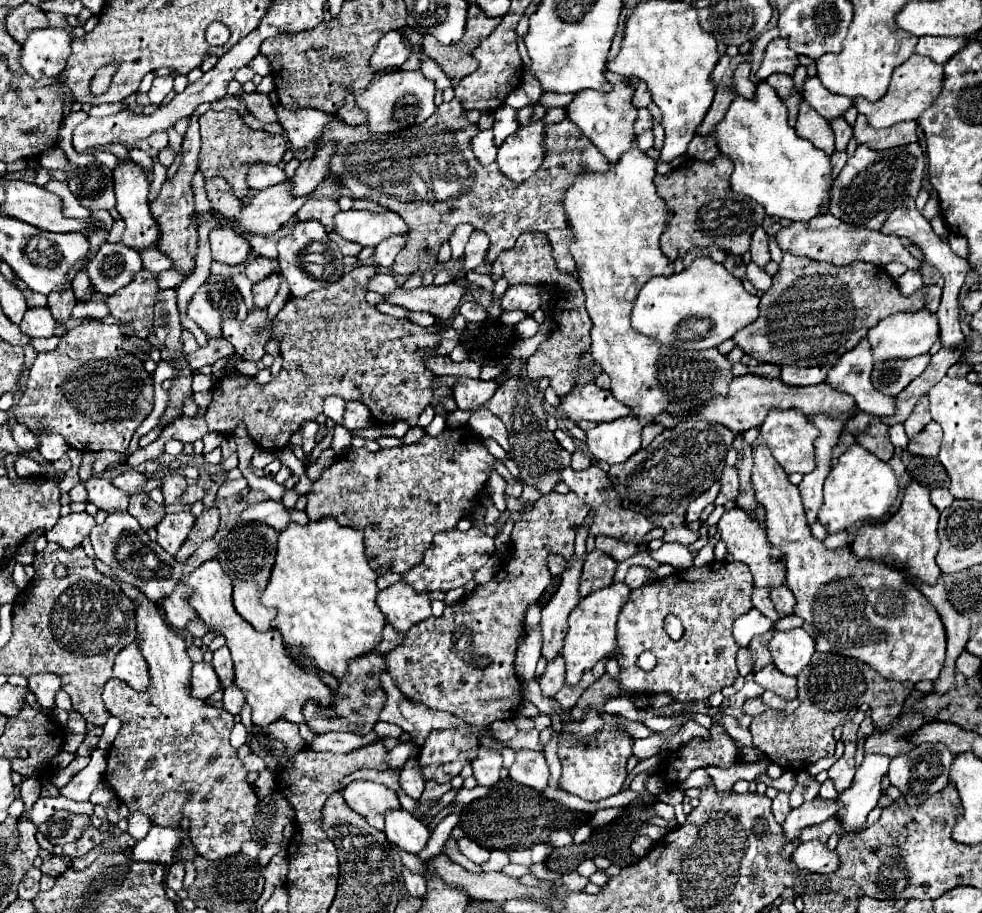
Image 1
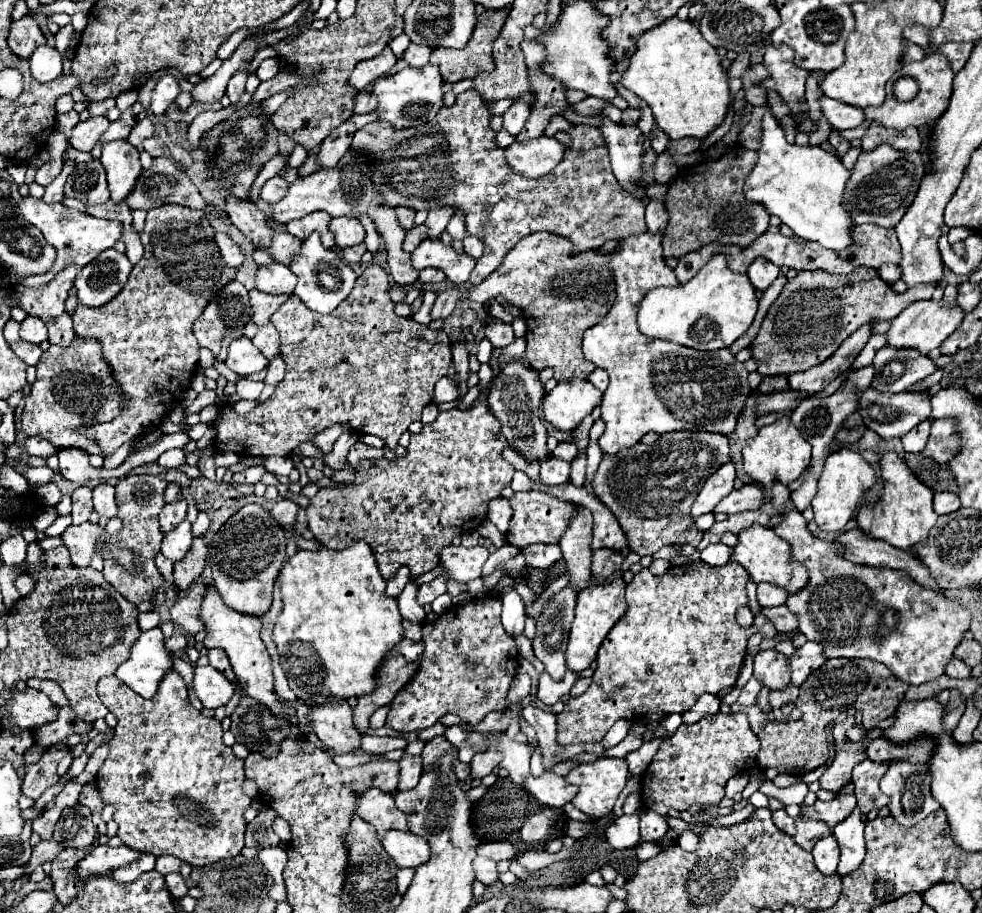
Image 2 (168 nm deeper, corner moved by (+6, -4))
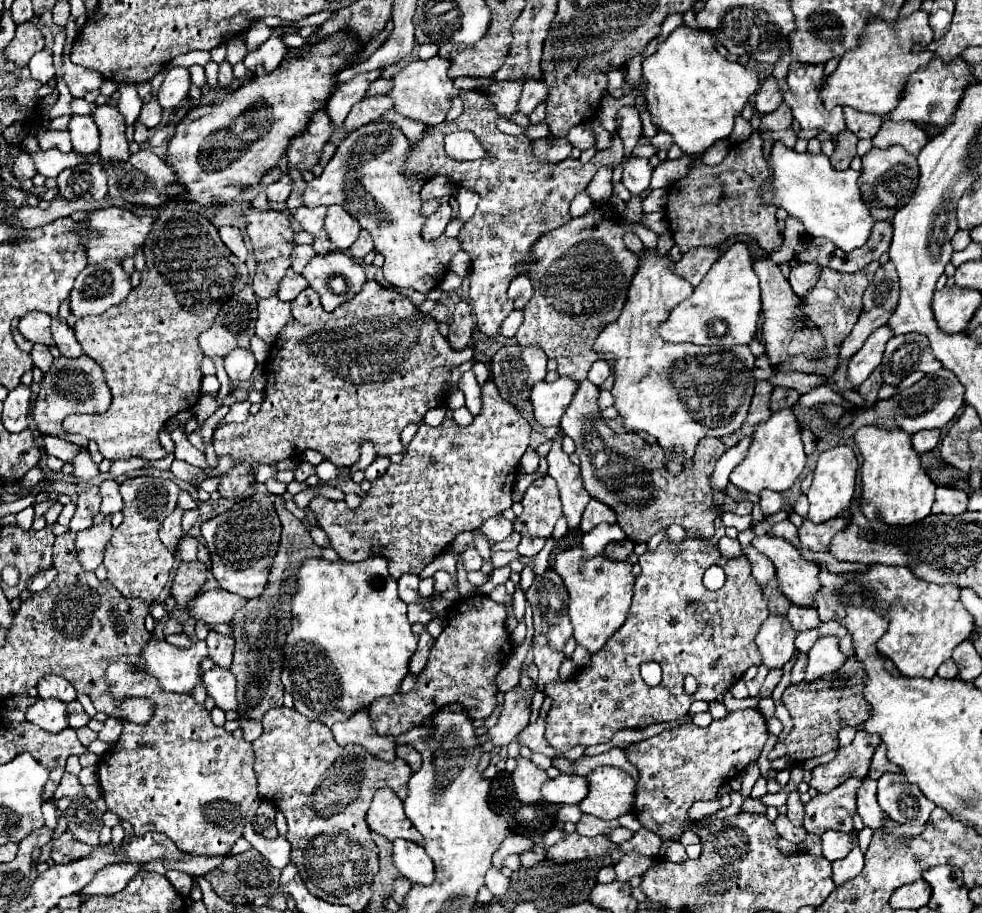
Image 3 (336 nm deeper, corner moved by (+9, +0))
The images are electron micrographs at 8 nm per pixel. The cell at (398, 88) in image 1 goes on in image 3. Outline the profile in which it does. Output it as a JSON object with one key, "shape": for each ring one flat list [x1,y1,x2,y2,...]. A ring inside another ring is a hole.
{"shape":[[431,57,427,61,411,61,397,75,393,75,393,89,387,93,393,99,393,109,407,119,421,121,425,125,437,125,445,119,449,111,449,101,459,89,453,87,453,81,447,77,449,61,441,57]]}

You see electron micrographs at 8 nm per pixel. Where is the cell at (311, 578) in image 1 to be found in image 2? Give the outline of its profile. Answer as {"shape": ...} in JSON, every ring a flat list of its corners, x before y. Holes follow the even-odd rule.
{"shape":[[358,541,358,545,344,551,332,551,326,547,320,551,300,549,284,569,280,569,280,583,284,611,274,627,274,643,290,689,296,697,314,707,324,705,328,697,348,699,372,693,376,689,378,669,390,651,404,639,404,629,398,601,384,593,386,579,378,571,370,545,366,545,366,541]]}

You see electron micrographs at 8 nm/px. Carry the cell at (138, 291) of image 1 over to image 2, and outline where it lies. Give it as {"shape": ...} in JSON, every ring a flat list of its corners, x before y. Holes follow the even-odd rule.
{"shape":[[180,205,150,209,140,239,144,257,132,269,122,293,102,309,78,305,72,315,76,337,98,339,102,343,102,357,124,393,124,409,116,419,92,427,78,427,78,433,100,445,104,457,114,455,124,443,134,445,142,433,158,427,168,411,184,399,182,395,196,371,200,353,200,345,192,333,194,319,202,315,216,291,236,279,236,269,222,261,214,241,214,229,204,211,192,211]]}

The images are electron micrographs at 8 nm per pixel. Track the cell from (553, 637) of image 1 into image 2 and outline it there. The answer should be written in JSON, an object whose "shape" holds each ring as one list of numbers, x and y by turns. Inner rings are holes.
{"shape":[[578,505,576,517,568,523,568,529,558,543,564,553,570,585,574,585,578,591,588,587,588,579,592,577,590,543,592,543,592,511,588,507]]}

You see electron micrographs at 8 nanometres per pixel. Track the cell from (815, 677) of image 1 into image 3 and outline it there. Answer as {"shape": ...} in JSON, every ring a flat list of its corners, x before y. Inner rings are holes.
{"shape":[[849,657,837,673,831,673,831,677,819,677,811,683,801,681,801,685,797,687,789,685,787,691,783,693,783,703,793,719,793,729,783,741,775,743,775,747,769,753,769,761,789,755,789,759,799,765,805,759,819,757,835,749,839,745,837,731,843,725,855,727,867,721,867,717,871,717,871,707,863,697,865,683,867,683,867,673,863,669,863,663,857,657]]}

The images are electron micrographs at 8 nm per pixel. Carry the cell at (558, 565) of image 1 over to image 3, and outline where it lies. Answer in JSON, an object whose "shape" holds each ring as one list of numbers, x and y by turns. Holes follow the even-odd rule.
{"shape":[[523,537,517,551,523,557,533,557,543,549,543,545,545,545,545,539,541,539,541,537]]}

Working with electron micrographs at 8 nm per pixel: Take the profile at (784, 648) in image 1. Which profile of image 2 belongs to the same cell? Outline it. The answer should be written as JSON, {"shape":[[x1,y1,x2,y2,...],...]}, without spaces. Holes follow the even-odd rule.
{"shape":[[806,643,804,647,796,649,796,655,790,657,790,669,792,669,792,683,802,685,810,673,818,671,828,659,824,657,824,647,820,643]]}

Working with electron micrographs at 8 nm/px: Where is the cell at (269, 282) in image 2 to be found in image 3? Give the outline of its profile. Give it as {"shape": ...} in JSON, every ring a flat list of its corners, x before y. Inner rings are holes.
{"shape":[[287,269,285,277,283,277,283,283,279,283,277,297,281,301,293,301,305,287,307,287,307,281,301,275,297,275,293,269]]}

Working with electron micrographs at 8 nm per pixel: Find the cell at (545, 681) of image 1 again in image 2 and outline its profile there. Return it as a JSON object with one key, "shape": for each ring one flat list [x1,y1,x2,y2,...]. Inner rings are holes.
{"shape":[[566,585,544,605,536,623,534,655,544,663,546,671,554,679,560,679,566,673,566,645,574,619,574,607,576,589]]}

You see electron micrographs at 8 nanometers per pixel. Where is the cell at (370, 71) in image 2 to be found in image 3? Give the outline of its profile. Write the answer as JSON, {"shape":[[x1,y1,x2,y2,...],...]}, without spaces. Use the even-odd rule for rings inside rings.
{"shape":[[375,69,375,71,369,71,369,73,359,73,359,77,353,77,351,81,337,85,335,93,327,101,327,113,329,113,335,127,343,125,351,107,363,99,369,83,377,77,381,77,381,69]]}

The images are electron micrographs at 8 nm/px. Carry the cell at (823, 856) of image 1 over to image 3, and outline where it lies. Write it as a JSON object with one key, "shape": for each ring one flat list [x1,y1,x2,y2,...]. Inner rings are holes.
{"shape":[[827,831,821,835,823,839,823,857,827,861,835,861,835,859,843,859,849,849,851,849,851,841,849,841,849,833,843,831]]}

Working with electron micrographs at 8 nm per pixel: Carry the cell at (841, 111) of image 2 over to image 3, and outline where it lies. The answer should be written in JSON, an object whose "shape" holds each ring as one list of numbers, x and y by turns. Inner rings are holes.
{"shape":[[843,107,843,115,845,115,847,129,853,131,859,139,871,139,881,125,881,117,863,113,863,111,855,111,851,107]]}

